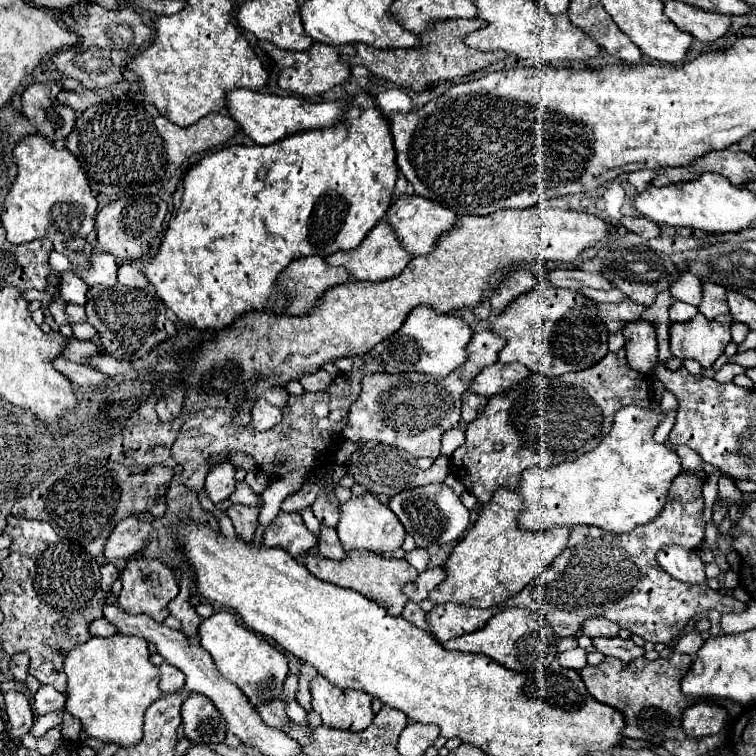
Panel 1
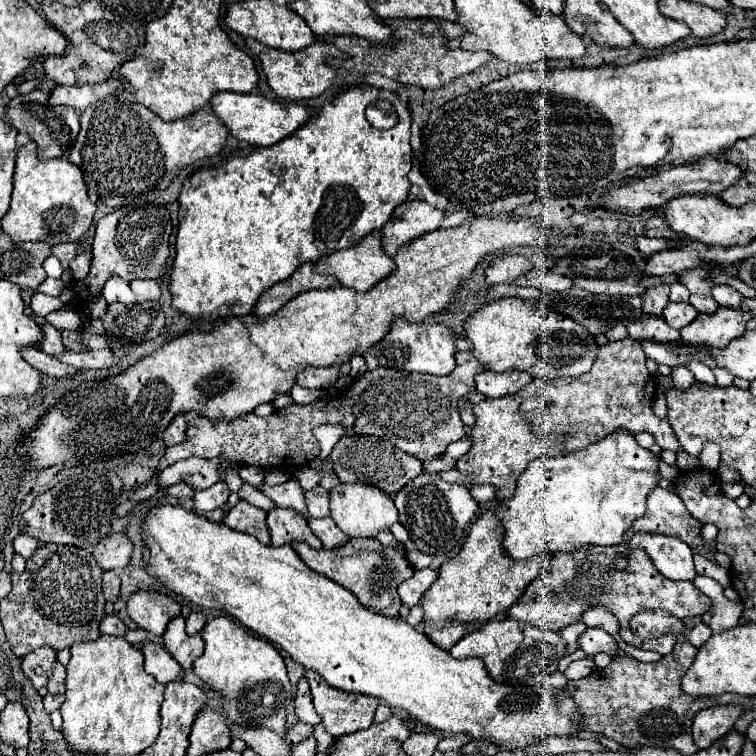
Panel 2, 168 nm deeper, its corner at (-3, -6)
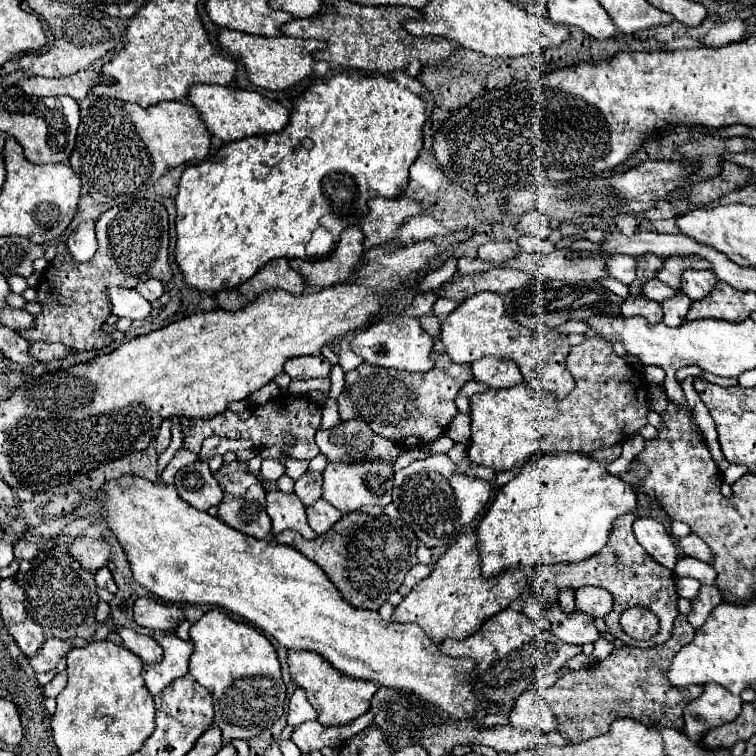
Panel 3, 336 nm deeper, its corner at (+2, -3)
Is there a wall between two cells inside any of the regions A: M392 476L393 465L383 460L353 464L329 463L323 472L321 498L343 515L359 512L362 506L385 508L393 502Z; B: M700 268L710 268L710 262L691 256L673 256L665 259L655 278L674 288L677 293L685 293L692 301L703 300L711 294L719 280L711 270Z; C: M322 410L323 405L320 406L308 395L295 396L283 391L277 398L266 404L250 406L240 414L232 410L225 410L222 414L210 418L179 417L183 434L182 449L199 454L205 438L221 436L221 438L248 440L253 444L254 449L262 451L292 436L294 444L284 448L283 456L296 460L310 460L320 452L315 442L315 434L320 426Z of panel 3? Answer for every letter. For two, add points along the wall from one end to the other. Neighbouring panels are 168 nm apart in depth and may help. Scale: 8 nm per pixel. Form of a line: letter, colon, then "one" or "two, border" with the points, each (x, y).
A: one
B: two, border (699, 270), (686, 269), (681, 274), (680, 287), (683, 292)
C: one

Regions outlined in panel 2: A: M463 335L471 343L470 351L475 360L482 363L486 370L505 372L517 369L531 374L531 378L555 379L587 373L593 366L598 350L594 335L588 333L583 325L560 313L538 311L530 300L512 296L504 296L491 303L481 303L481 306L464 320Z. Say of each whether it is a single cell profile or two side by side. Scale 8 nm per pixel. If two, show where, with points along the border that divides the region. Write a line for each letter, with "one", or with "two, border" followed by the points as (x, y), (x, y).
A: one

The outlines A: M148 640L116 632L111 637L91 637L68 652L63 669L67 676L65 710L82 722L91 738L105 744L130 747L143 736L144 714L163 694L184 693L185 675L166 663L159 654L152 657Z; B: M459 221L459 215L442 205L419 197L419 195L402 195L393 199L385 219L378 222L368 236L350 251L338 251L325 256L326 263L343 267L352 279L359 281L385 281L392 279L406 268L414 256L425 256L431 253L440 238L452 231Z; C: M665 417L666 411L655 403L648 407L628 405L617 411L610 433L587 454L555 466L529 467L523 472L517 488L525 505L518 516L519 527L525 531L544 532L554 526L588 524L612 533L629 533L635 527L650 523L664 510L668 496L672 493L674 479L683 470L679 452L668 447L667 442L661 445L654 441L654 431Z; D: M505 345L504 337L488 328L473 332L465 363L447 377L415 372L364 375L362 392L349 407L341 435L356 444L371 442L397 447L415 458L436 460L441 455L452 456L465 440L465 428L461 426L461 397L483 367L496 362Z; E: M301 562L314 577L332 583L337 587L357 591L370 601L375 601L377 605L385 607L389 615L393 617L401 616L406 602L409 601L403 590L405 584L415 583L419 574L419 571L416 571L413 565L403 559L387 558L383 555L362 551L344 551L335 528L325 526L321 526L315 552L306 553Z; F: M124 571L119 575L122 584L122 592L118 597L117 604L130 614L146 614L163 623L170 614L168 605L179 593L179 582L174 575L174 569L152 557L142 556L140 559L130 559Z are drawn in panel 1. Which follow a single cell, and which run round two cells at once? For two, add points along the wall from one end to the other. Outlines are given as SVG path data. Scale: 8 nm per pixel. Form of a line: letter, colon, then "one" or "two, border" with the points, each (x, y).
A: two, border (152, 657), (159, 671), (158, 685), (162, 694)
B: two, border (385, 218), (399, 242), (414, 255)
C: one
D: two, border (460, 426), (452, 427), (442, 434), (440, 438), (441, 454)
E: two, border (315, 552), (332, 560), (341, 560), (347, 552)
F: one

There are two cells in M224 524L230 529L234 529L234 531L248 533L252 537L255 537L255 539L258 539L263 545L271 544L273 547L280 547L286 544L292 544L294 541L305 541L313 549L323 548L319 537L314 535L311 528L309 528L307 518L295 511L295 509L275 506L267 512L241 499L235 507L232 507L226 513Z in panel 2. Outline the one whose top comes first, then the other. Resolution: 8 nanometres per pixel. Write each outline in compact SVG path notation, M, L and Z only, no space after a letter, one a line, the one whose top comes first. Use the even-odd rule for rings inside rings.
M241 499L226 513L224 524L234 531L248 533L263 545L270 545L270 534L266 523L268 512Z
M275 506L269 510L266 523L270 534L270 544L280 547L294 541L305 541L313 549L323 548L322 542L314 535L307 518L295 509Z

